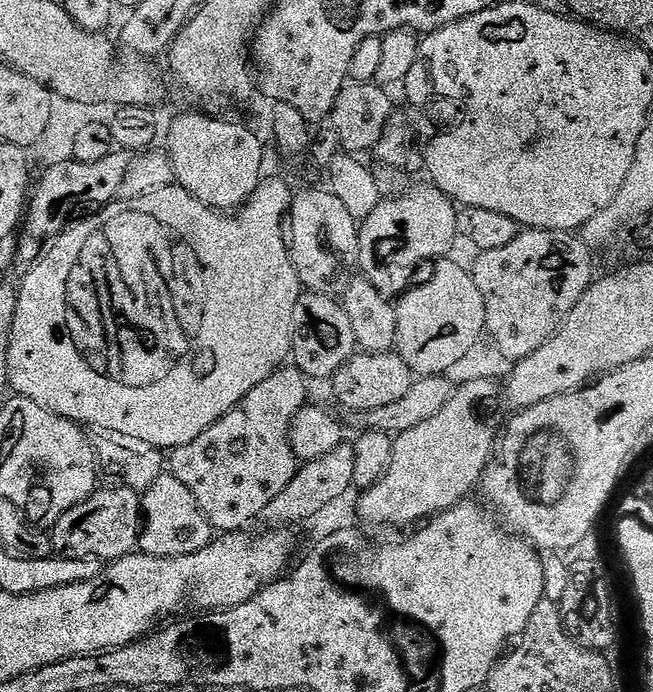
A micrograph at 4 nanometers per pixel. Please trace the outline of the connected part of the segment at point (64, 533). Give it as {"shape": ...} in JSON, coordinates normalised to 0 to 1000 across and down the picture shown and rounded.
{"shape":[[[155,704],[142,711],[138,720],[132,720],[119,731],[101,737],[101,743],[95,743],[95,749],[89,749],[89,754],[80,759],[77,773],[80,776],[80,795],[84,802],[113,806],[115,809],[170,812],[185,809],[188,803],[204,802],[210,796],[217,767],[216,712],[208,711],[204,705],[172,704],[178,705]]]}

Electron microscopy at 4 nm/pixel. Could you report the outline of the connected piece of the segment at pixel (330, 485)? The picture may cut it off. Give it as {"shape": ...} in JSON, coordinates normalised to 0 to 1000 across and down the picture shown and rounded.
{"shape":[[[528,639],[518,650],[505,650],[505,656],[493,662],[481,662],[461,669],[455,675],[450,691],[444,691],[444,702],[401,737],[398,751],[410,760],[441,760],[435,757],[459,757],[464,751],[478,751],[489,740],[496,740],[513,723],[521,723],[542,705],[542,656],[539,642]]]}

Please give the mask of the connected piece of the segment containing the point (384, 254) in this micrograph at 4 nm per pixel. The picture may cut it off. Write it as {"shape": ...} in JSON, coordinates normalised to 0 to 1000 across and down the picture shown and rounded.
{"shape":[[[637,272],[619,279],[583,288],[567,309],[550,325],[551,379],[550,392],[556,403],[579,419],[579,425],[596,431],[611,431],[632,409],[629,387],[642,384],[648,376],[657,379],[688,368],[692,351],[701,347],[698,334],[700,296],[688,289],[672,272]]]}

